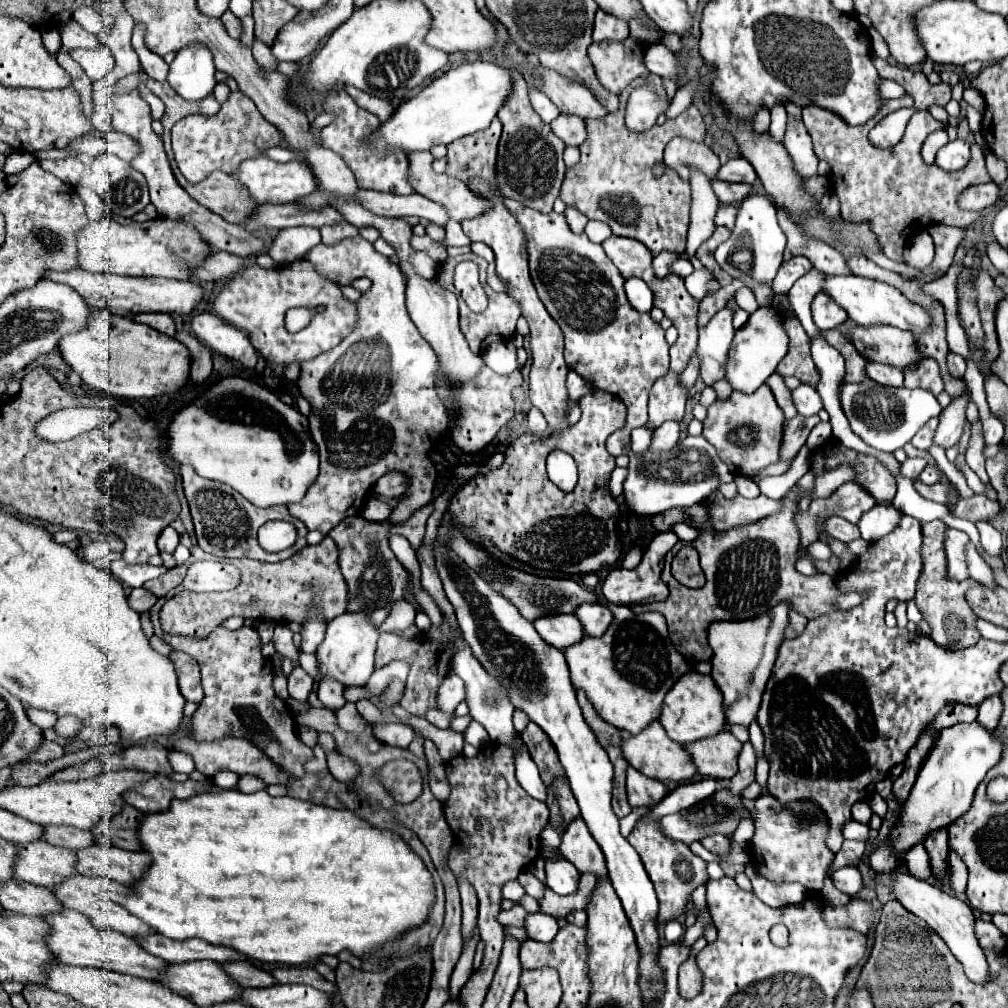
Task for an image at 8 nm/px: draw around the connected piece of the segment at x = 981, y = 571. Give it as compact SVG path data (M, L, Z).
M970 543L968 545L968 551L966 551L966 557L968 557L968 569L970 569L970 577L972 579L976 579L976 581L980 581L980 583L984 583L986 587L990 587L990 589L996 589L998 587L998 583L994 581L994 577L992 577L992 569L984 563L984 559L976 553L976 547Z

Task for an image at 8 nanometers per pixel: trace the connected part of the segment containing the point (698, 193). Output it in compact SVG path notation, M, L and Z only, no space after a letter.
M694 171L690 185L692 185L692 211L690 211L686 255L694 255L696 249L712 237L712 233L716 229L714 217L720 207L720 201L714 195L712 185L704 173Z

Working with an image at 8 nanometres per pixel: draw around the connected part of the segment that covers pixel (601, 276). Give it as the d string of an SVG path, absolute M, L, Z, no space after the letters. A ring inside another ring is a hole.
M504 199L504 205L526 231L530 277L544 307L564 331L564 357L568 367L582 375L592 387L608 391L628 403L626 425L610 435L606 443L614 457L628 455L630 431L648 421L648 393L654 381L668 373L670 347L664 339L664 329L650 313L632 309L624 293L622 275L606 257L602 245L592 243L586 233L572 233L564 215L554 211L544 215L514 199Z

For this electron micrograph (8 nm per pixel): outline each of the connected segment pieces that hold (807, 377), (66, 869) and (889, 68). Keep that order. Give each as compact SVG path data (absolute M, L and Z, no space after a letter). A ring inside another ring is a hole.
M784 317L782 327L790 339L790 353L780 361L778 373L780 375L794 375L802 383L808 383L812 387L818 385L820 375L818 375L818 369L816 369L812 355L810 355L812 339L808 337L808 333L804 331L804 327L800 325L800 321L796 317Z
M46 841L18 845L18 849L20 849L20 853L18 853L18 859L14 865L14 873L16 873L16 879L20 879L20 881L28 881L28 883L34 883L40 887L58 887L66 877L76 873L76 853L74 851L50 845Z
M872 55L872 63L878 69L880 77L892 79L898 85L904 87L904 91L908 95L914 97L914 109L928 109L930 105L940 105L946 107L946 103L952 99L950 97L950 85L946 83L938 83L932 85L926 75L922 71L912 71L908 67L898 67L898 65L890 65L888 61Z

